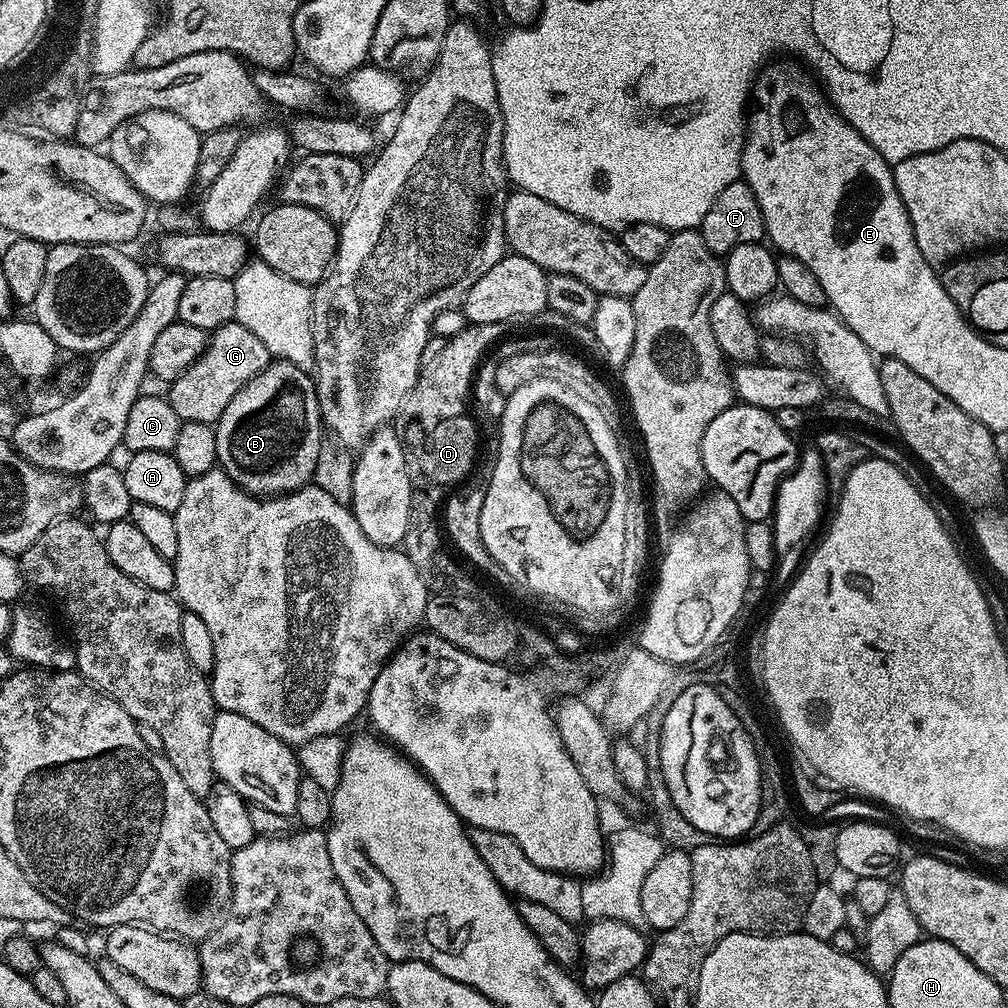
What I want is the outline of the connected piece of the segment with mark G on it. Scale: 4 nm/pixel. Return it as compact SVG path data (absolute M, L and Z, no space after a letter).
M238 322L223 324L208 337L204 353L176 380L171 381L166 398L174 406L174 414L183 422L202 422L215 425L222 410L230 406L230 398L246 386L270 362L266 346L246 326Z

